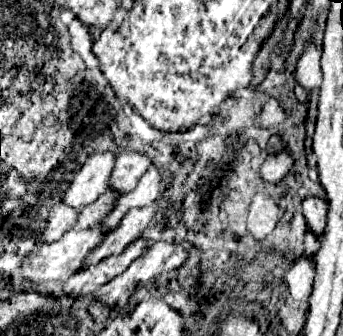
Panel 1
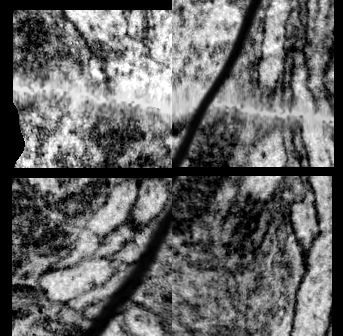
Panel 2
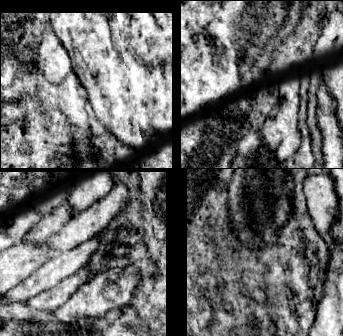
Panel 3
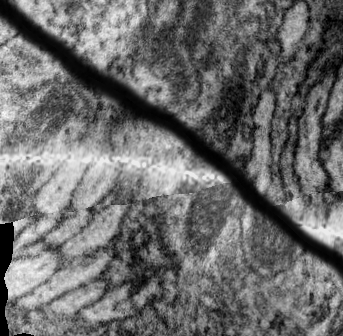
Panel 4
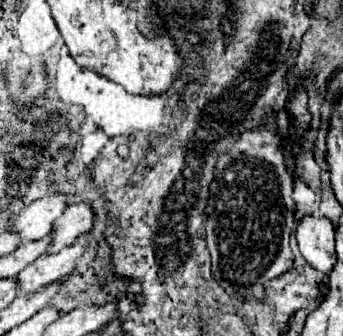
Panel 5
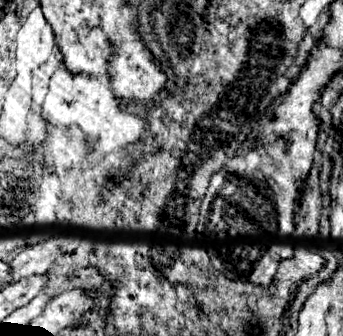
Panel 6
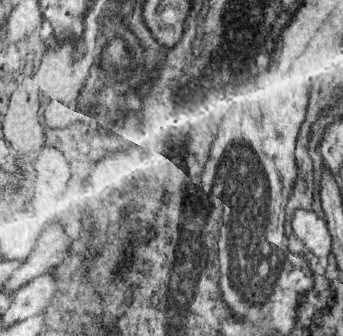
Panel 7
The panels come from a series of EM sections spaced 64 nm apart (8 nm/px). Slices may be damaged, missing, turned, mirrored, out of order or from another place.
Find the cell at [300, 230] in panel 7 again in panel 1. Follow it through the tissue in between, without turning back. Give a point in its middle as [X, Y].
[314, 209]

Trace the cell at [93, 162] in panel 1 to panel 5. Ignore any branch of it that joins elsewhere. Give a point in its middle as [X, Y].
[37, 220]

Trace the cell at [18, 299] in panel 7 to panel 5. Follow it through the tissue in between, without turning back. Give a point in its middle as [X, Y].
[48, 268]

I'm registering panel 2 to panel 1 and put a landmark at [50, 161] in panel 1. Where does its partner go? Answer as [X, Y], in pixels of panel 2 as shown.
[87, 182]

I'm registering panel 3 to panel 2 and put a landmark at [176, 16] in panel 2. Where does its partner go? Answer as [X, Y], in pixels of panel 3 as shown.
[193, 13]

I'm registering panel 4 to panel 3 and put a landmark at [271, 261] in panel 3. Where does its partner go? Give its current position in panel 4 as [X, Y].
[292, 270]

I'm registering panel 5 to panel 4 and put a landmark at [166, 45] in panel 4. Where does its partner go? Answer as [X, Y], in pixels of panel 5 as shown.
[199, 31]

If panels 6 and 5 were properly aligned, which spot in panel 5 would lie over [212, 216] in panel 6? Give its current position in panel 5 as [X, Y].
[216, 193]

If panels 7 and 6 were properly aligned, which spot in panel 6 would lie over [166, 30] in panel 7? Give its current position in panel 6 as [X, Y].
[181, 55]

